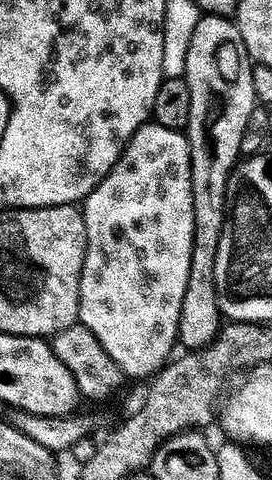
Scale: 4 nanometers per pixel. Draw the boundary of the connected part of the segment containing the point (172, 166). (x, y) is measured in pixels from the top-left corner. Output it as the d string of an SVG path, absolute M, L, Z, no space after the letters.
M156 122L144 124L143 127L131 138L131 142L125 147L125 153L121 155L118 162L107 174L107 178L101 181L97 189L83 202L85 213L85 225L87 226L87 254L85 255L85 266L80 278L80 314L78 321L85 328L91 330L99 339L107 354L128 379L146 380L156 377L162 368L168 365L172 359L174 348L178 345L178 336L182 306L185 300L186 290L191 276L192 252L195 250L195 198L192 196L192 148L189 145L189 137L184 131L176 132L167 126Z

